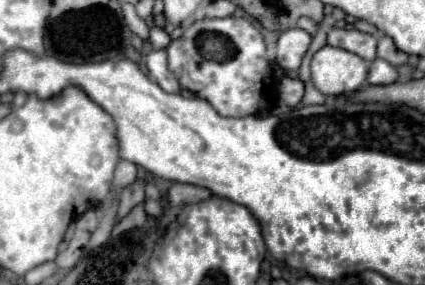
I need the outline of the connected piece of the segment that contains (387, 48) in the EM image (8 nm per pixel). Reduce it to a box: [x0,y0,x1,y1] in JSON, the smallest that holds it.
[377,35,407,67]

